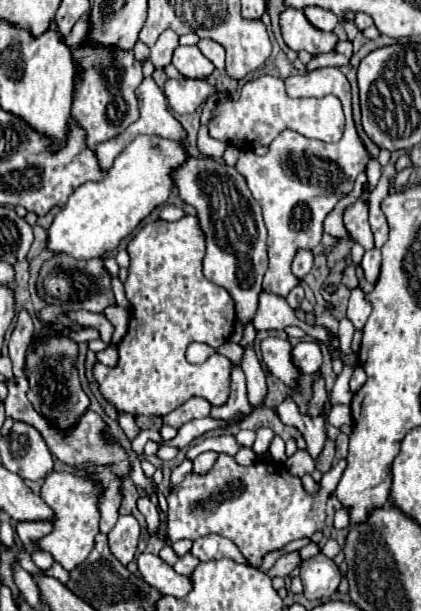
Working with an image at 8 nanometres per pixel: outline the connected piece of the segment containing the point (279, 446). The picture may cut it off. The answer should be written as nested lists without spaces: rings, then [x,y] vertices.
[[[275,435],[275,439],[273,439],[269,451],[271,451],[271,457],[273,457],[275,461],[279,461],[279,463],[285,463],[285,461],[287,461],[287,455],[285,455],[285,441],[283,441],[279,435]]]

